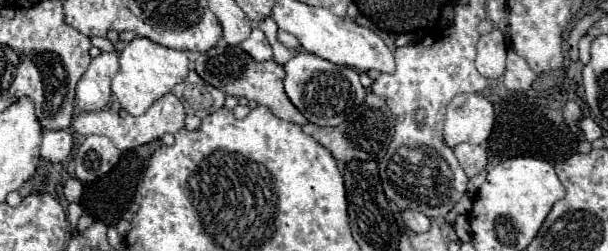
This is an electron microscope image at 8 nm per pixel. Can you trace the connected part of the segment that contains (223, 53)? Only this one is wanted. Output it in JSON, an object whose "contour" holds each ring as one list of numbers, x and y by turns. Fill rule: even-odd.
{"contour":[[220,39,216,43,216,47,212,47,212,49,198,55,198,59,194,61,194,71,206,83,210,83,212,87,224,91,226,95,236,95,236,97,246,97,250,101,256,101,258,105,268,107,276,117,280,117,284,121,306,123,306,117,290,103,290,99,284,93,284,87,282,87,284,67,280,67,274,61,258,63,258,61,250,59,250,55,246,55,240,47,232,47,224,39]]}

